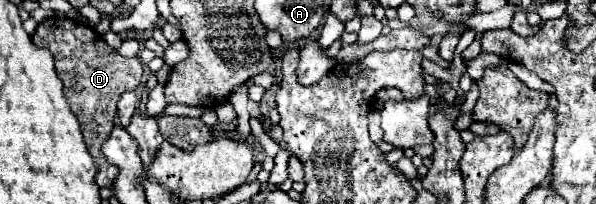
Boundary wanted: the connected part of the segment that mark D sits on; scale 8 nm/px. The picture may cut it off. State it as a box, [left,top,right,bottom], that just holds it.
[32,18,144,188]

